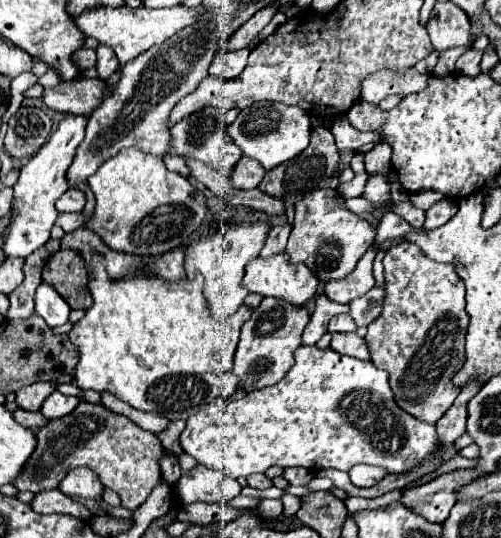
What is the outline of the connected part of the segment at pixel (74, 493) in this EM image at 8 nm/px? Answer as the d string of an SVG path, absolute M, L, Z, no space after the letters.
M76 468L76 470L68 472L68 476L60 482L60 490L72 498L102 500L104 484L100 482L100 478L92 470Z

